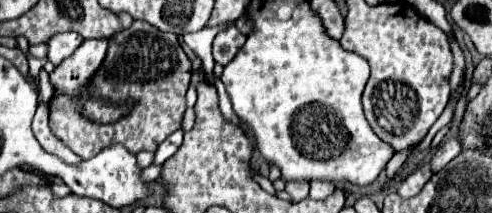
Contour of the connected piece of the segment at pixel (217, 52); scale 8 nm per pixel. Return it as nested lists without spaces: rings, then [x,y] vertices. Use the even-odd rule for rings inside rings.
[[[237,27],[219,31],[213,41],[213,59],[221,65],[229,63],[229,59],[233,59],[233,55],[241,49],[241,43],[245,43],[245,35],[239,33]]]

